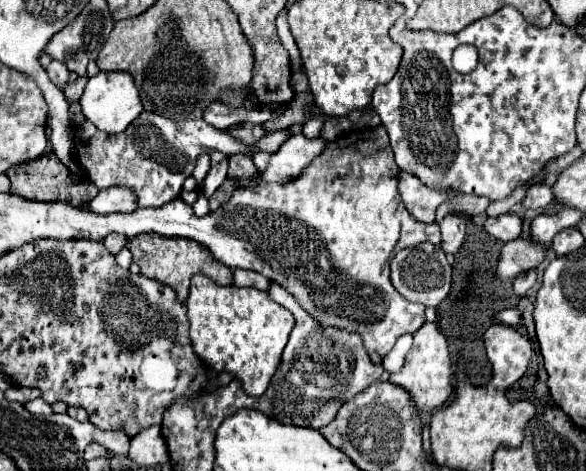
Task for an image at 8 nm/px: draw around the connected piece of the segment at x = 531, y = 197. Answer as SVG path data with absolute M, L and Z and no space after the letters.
M534 185L534 187L528 189L522 205L524 205L526 209L542 209L542 207L546 207L552 199L554 199L552 185Z

